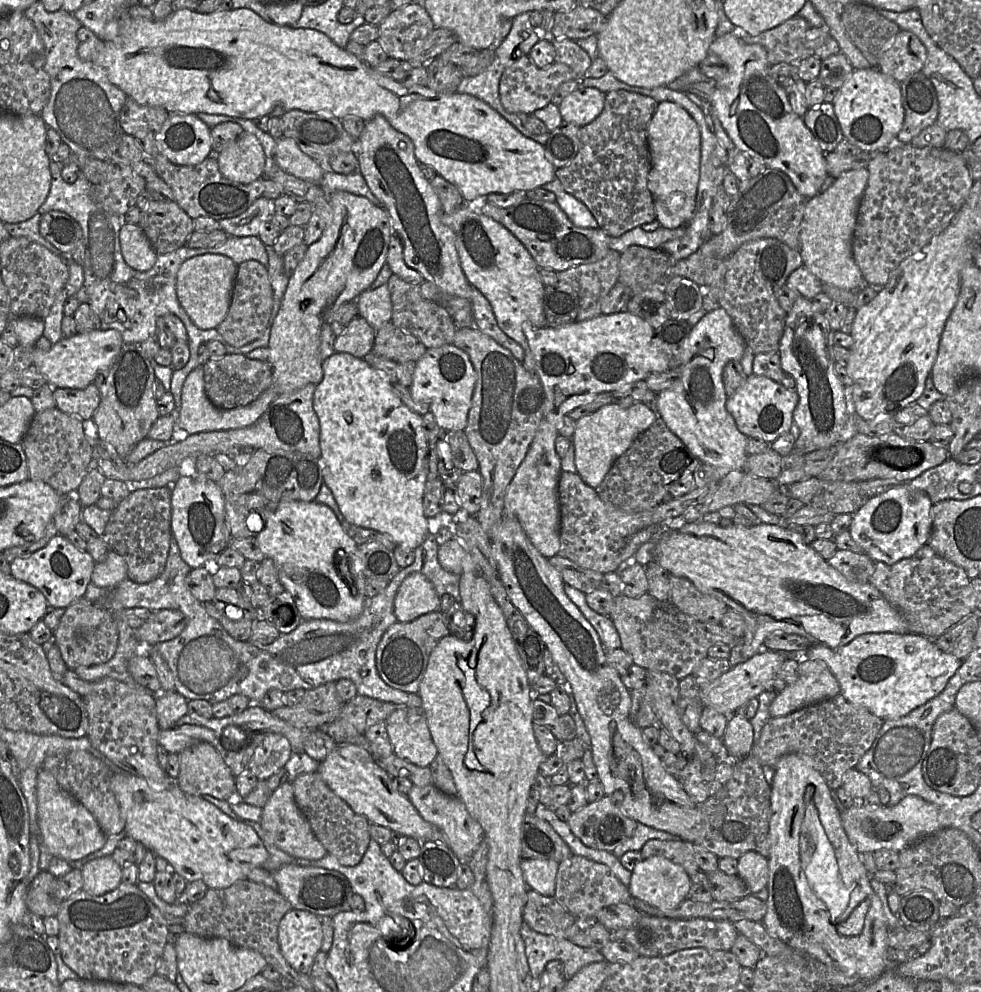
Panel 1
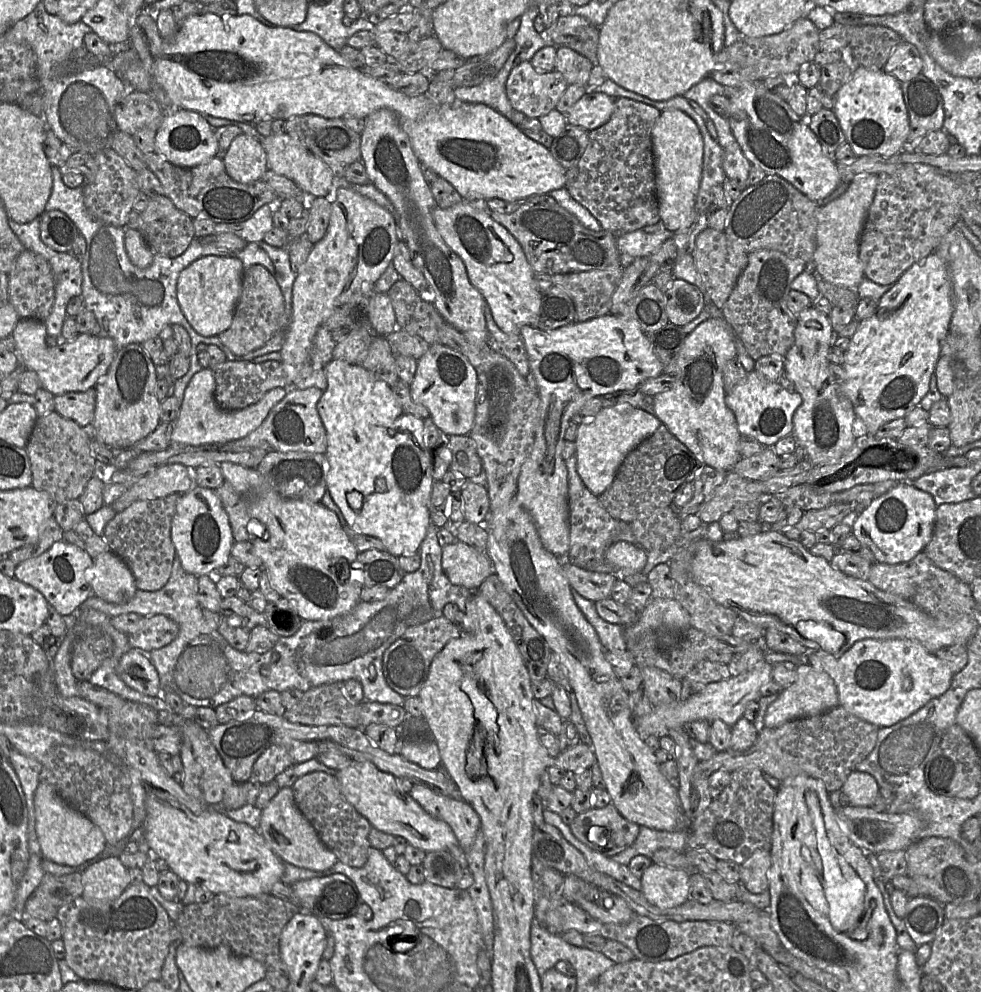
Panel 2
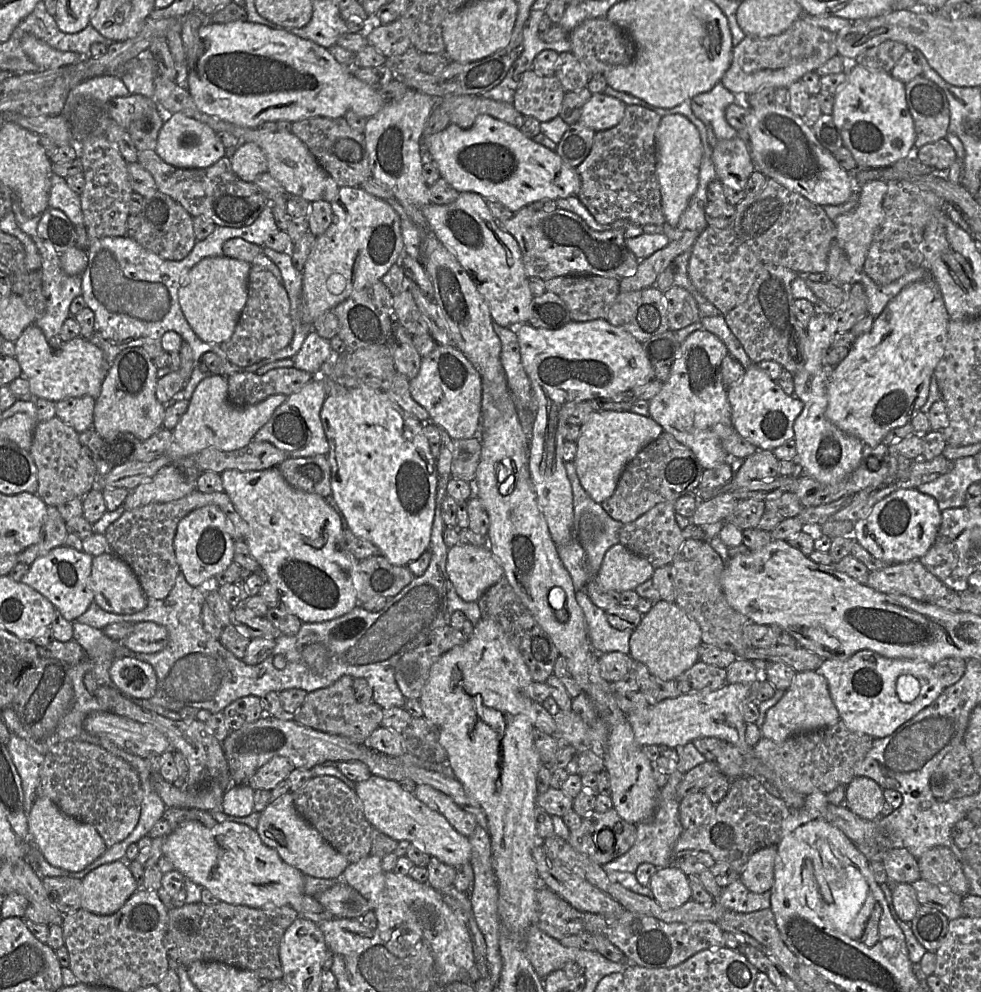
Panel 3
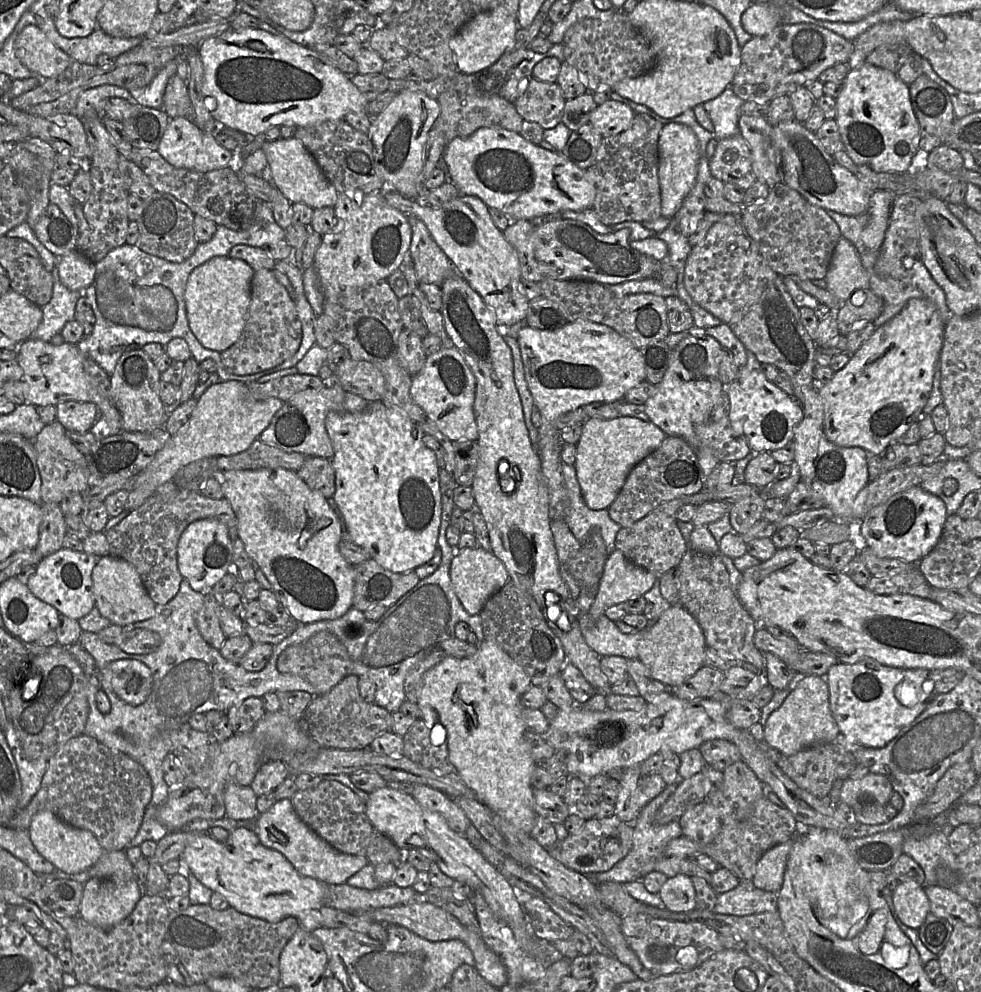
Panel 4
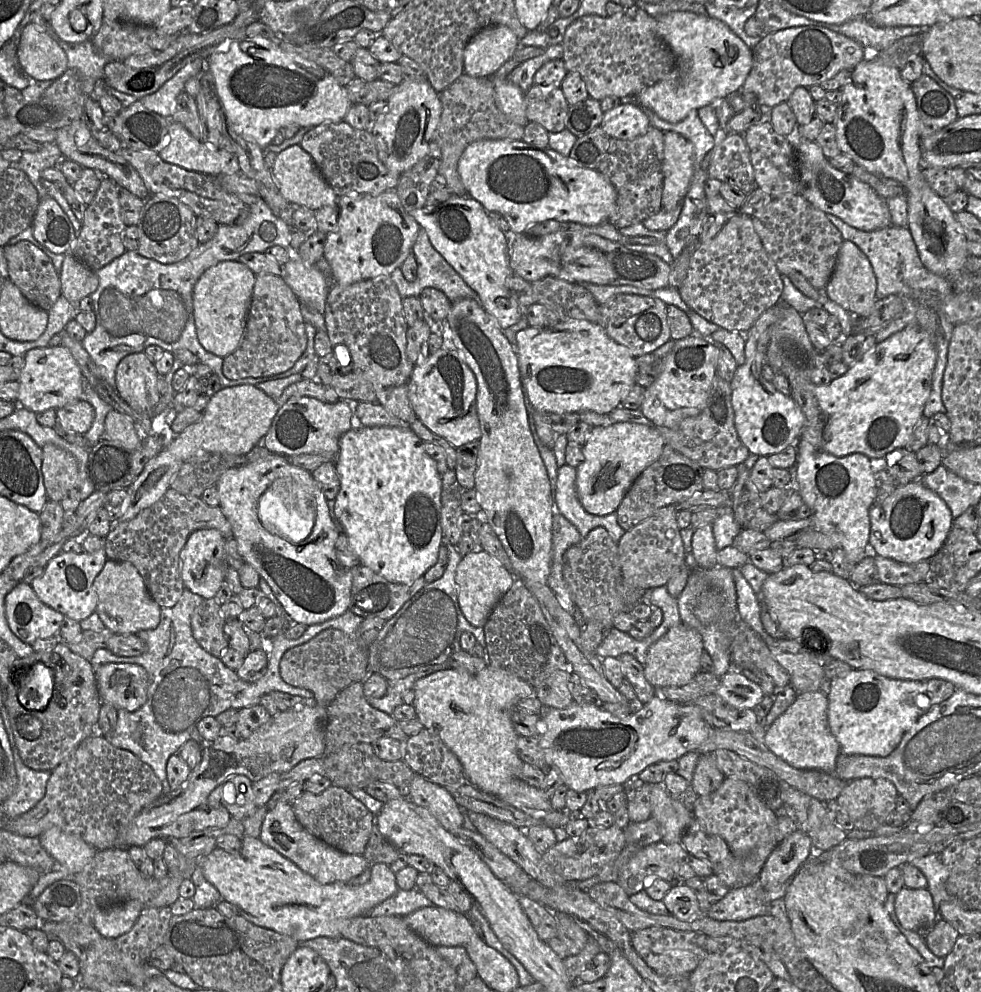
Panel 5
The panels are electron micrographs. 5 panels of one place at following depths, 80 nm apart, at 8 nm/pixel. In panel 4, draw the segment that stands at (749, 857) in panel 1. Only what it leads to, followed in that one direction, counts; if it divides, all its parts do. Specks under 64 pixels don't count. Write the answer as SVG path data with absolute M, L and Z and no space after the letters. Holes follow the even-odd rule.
M789 840L776 845L763 854L757 862L756 872L752 879L755 887L770 892L780 890L792 845L793 840Z

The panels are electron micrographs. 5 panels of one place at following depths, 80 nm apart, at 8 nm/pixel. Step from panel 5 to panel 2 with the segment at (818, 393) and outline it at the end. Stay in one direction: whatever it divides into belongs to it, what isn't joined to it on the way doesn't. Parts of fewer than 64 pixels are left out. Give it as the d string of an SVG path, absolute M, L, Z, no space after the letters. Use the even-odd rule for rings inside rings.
M935 252L906 270L877 303L873 316L858 323L845 352L840 392L852 403L854 413L873 436L885 423L904 418L929 390L930 378L940 356L953 313L953 290L948 267Z

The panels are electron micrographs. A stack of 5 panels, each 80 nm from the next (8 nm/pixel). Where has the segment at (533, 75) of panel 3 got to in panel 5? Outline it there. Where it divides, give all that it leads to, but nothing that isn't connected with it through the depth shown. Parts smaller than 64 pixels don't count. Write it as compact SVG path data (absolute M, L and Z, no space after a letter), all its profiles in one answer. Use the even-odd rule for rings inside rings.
M533 84L525 93L526 116L529 122L557 133L566 128L569 104L561 88Z

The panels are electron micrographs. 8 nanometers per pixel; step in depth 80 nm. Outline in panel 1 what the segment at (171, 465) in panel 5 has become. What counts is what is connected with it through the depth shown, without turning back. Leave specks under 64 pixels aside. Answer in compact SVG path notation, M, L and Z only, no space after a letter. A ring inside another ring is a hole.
M197 367L187 376L184 382L177 424L189 435L200 432L248 427L257 422L278 395L279 394L273 388L268 388L255 401L244 407L231 410L220 409L213 405L207 398L204 388L204 373L201 367Z

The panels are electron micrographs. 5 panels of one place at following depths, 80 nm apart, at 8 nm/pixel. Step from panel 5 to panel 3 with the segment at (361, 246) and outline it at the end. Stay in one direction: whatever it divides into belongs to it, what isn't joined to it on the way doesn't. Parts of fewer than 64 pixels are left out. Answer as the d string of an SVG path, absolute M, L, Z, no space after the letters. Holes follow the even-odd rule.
M340 187L331 205L333 222L317 237L302 272L302 321L309 325L353 293L381 280L405 251L400 217L385 200L360 187Z

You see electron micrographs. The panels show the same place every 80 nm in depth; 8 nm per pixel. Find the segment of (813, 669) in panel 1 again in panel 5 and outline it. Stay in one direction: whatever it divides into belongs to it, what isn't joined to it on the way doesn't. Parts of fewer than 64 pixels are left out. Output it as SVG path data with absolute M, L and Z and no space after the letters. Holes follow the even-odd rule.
M827 689L798 693L790 707L766 729L764 743L796 769L833 773L841 750L828 723Z

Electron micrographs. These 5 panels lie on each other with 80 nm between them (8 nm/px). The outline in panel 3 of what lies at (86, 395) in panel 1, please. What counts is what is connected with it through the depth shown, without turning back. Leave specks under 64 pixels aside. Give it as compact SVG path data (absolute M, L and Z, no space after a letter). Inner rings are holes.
M91 396L71 397L56 403L56 416L76 432L92 429L95 399Z

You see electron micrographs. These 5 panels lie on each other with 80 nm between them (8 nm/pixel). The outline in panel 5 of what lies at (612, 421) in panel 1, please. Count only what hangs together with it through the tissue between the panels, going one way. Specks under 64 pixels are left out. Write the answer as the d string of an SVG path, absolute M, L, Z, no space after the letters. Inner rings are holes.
M618 422L593 427L582 446L584 459L576 468L576 491L583 508L597 516L615 512L633 482L659 458L664 445L655 426Z

